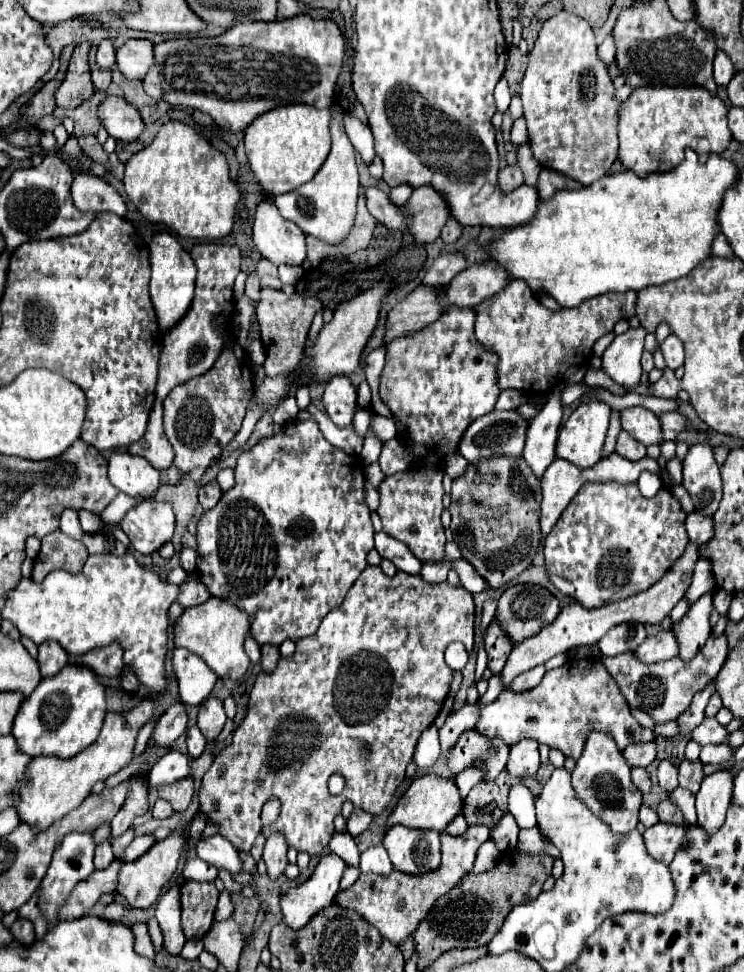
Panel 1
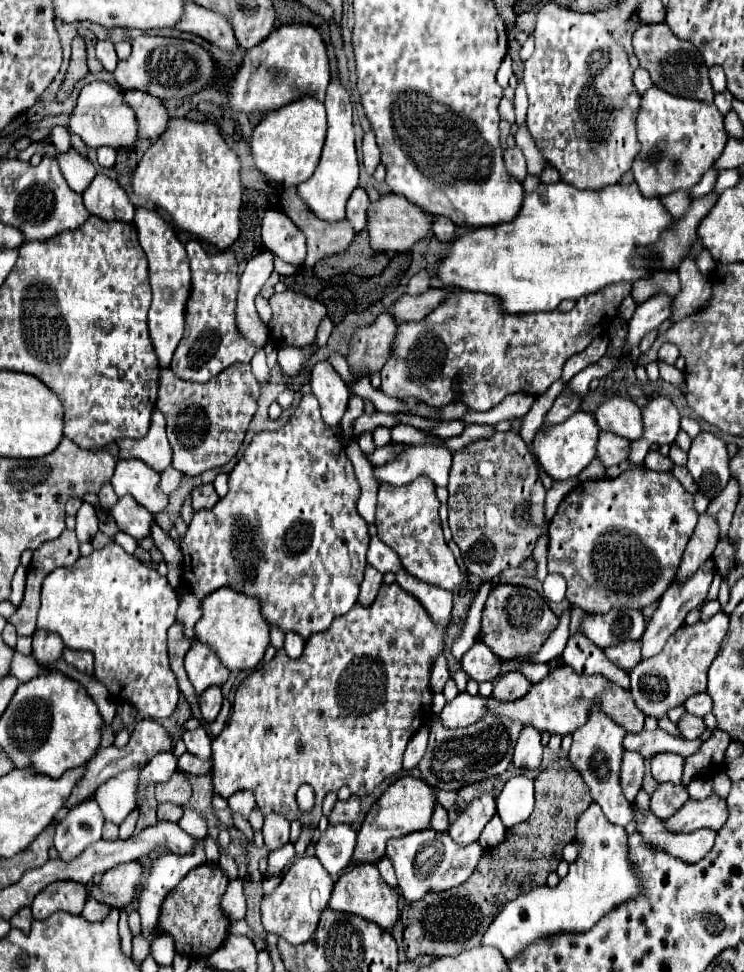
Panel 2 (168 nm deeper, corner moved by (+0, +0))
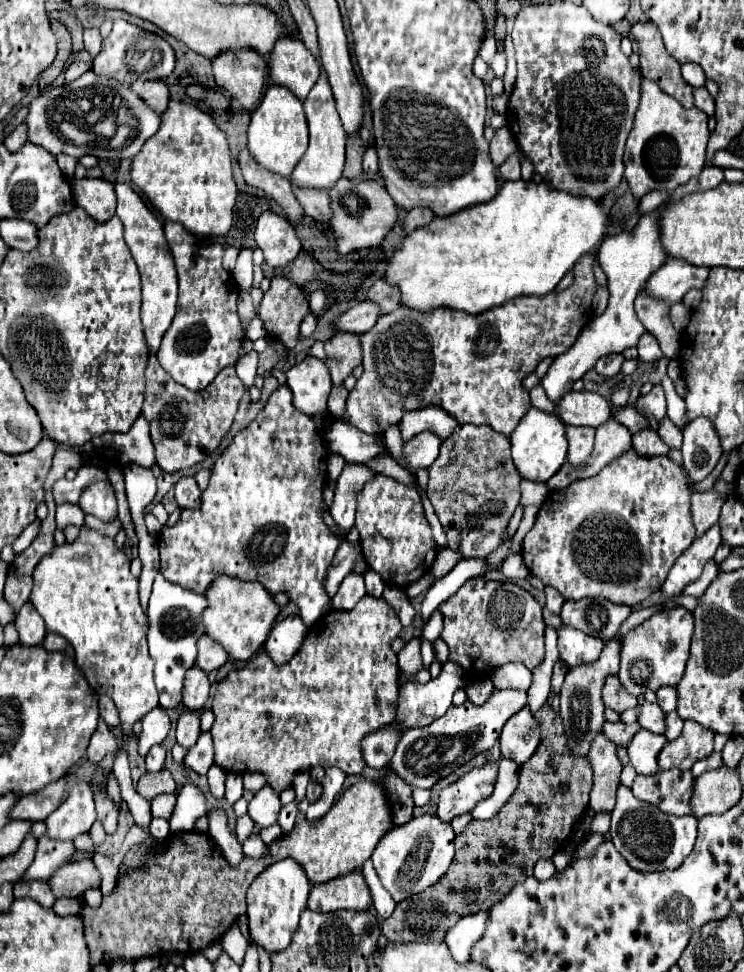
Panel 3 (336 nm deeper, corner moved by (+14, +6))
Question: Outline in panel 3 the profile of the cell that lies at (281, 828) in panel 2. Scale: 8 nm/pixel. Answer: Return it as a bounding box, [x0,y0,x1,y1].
[249,786,281,830]

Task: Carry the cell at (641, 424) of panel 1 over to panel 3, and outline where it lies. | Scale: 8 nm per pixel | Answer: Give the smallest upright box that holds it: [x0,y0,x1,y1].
[555,392,611,428]

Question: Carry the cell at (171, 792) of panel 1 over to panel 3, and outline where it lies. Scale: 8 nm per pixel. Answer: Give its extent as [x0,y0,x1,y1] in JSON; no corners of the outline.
[137,770,177,800]

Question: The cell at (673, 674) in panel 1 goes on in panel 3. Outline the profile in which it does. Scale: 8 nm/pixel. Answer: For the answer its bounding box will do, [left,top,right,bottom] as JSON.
[619,606,693,696]

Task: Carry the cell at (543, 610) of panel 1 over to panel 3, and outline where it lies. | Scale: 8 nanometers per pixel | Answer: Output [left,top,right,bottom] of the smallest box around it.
[439,578,545,678]

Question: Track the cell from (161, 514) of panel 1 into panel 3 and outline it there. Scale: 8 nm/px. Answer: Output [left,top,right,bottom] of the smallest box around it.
[79,480,117,522]

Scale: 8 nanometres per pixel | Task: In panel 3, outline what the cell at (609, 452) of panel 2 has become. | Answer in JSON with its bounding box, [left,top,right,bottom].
[567,426,595,468]

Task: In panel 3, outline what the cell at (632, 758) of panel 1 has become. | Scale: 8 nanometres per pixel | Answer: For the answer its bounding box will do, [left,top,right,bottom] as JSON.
[603,722,641,746]

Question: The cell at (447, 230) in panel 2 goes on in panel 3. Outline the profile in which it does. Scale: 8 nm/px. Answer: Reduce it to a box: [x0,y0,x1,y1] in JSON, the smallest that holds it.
[403,208,435,232]

